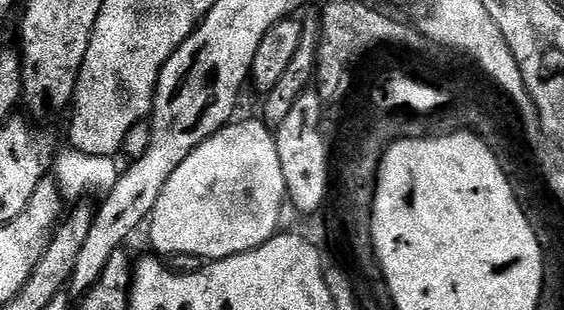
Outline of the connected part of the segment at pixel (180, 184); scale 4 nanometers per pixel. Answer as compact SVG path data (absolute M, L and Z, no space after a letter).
M245 119L242 123L233 121L222 127L204 139L185 158L183 165L167 177L167 185L163 185L163 193L159 193L159 201L155 201L155 209L147 223L149 239L158 256L191 253L206 261L216 261L253 251L278 234L281 208L287 203L285 178L279 165L274 132L257 119Z

